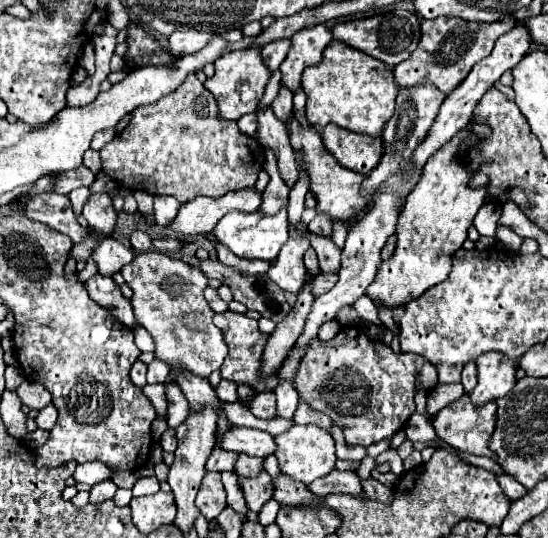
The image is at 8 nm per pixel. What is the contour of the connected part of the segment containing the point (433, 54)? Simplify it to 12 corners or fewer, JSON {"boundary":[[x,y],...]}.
{"boundary":[[420,20],[398,88],[450,94],[516,20]]}

